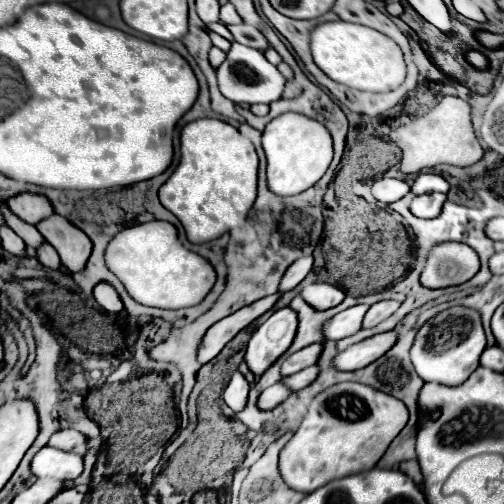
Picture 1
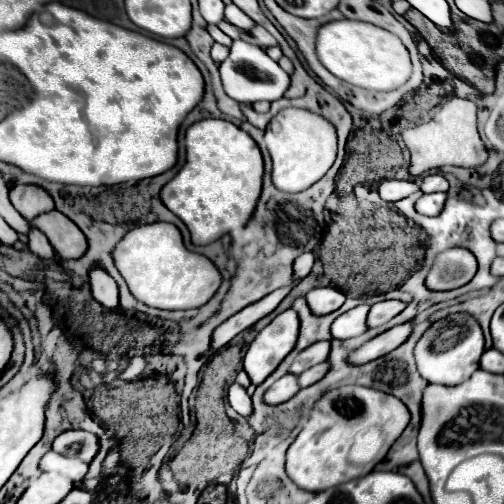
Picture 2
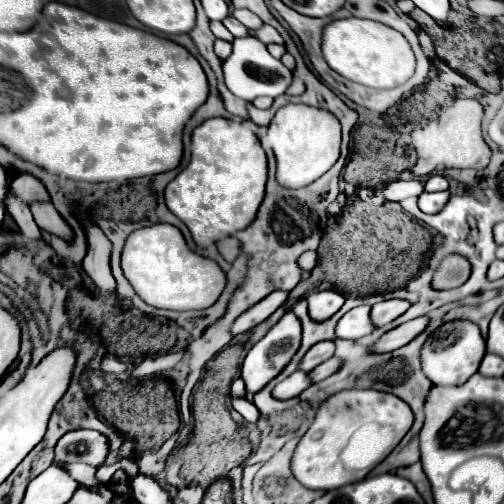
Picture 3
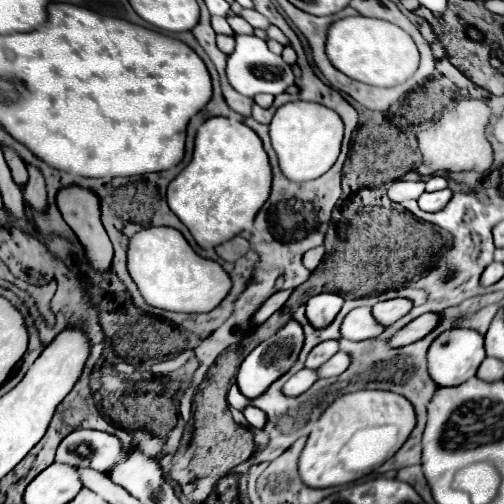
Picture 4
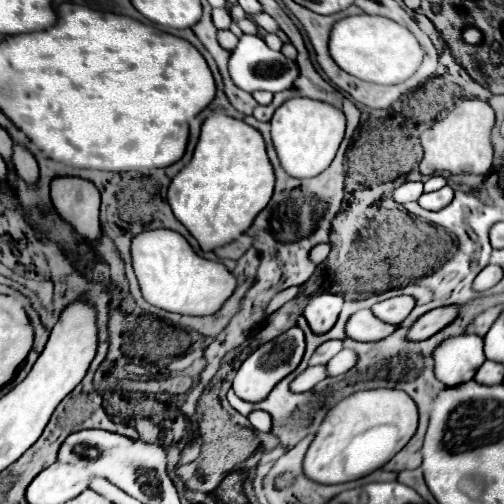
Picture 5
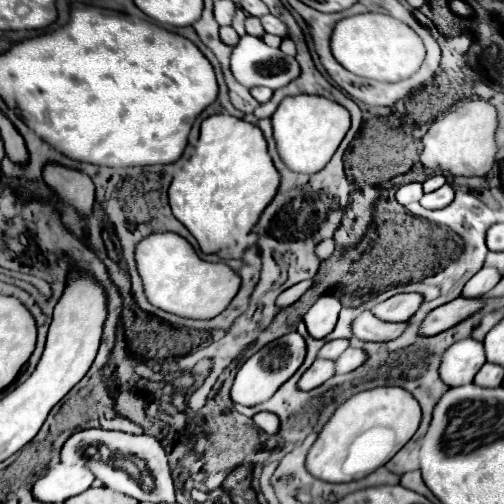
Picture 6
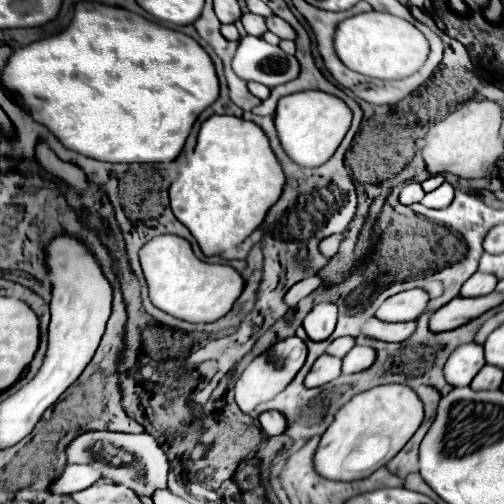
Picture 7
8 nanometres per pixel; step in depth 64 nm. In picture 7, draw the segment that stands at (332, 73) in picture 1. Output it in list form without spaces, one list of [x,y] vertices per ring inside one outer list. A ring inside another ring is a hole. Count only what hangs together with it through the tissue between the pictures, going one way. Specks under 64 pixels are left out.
[[[376,10],[342,20],[336,26],[334,48],[346,68],[380,80],[406,78],[418,72],[428,56],[428,42],[418,28],[414,28],[412,24],[398,16]]]

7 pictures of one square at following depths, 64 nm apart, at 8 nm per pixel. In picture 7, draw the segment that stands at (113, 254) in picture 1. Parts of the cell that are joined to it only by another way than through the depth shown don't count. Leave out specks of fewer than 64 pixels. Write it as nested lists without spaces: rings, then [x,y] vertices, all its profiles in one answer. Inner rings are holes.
[[[162,234],[156,236],[156,240],[148,240],[140,248],[140,264],[152,304],[186,322],[214,322],[222,318],[244,288],[242,276],[232,266],[198,260],[190,242],[174,234]]]

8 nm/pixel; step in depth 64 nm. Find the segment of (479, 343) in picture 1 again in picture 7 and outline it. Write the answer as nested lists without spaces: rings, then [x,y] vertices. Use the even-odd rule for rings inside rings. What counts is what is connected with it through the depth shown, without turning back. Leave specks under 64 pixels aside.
[[[460,344],[446,360],[444,378],[450,386],[468,386],[484,364],[484,348],[480,344]]]

